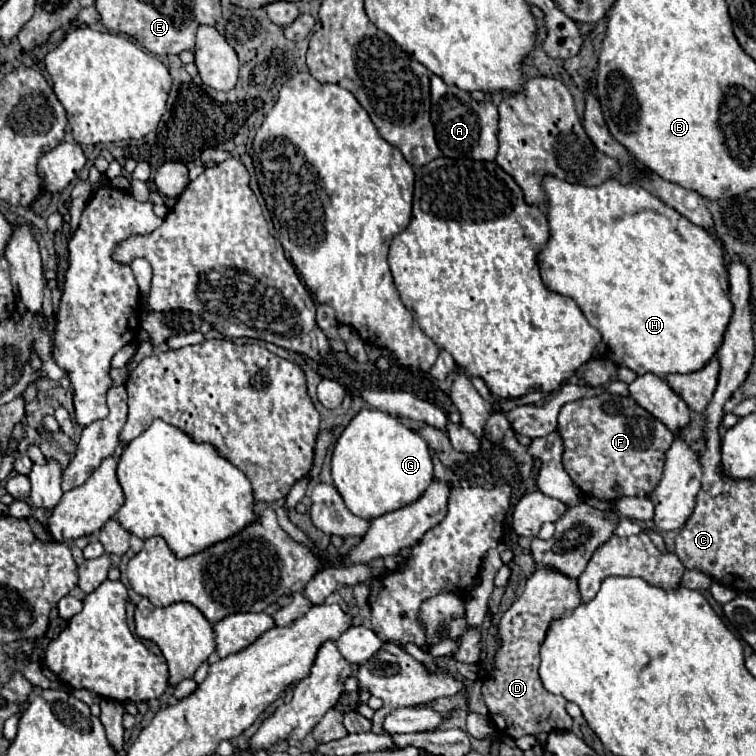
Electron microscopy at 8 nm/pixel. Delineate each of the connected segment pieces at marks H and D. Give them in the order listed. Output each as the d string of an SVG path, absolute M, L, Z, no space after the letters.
M547 175L541 185L543 185L543 191L547 195L547 219L549 219L549 227L551 227L549 239L547 239L543 251L537 257L539 259L539 269L541 269L541 279L543 279L545 287L549 291L553 291L553 293L571 297L581 307L587 321L601 333L603 343L607 345L607 349L611 353L609 359L615 365L629 367L637 375L655 373L659 377L665 377L669 373L693 373L693 371L699 371L715 355L715 351L719 349L719 345L723 341L725 327L729 325L729 317L733 313L733 305L729 301L729 281L727 281L723 251L713 241L713 237L705 229L693 225L689 219L685 219L675 209L667 207L659 197L655 197L651 191L643 189L637 183L623 185L617 179L607 179L599 187L585 187L585 185L567 183L563 179Z
M537 567L527 579L523 595L505 611L499 623L501 649L495 657L495 675L483 683L483 699L489 707L491 721L501 735L513 739L523 735L549 733L553 729L571 729L571 717L565 711L567 701L559 695L551 695L543 689L539 679L539 645L545 639L549 623L567 615L581 603L577 579L553 567Z

